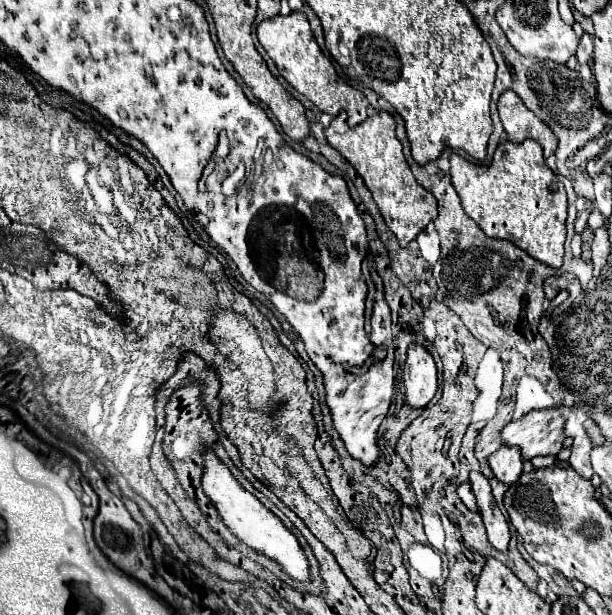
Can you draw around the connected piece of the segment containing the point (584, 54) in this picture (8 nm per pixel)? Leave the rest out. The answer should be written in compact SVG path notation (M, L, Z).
M583 34L579 48L577 48L577 60L579 64L589 64L591 56L593 56L593 38L589 34Z

